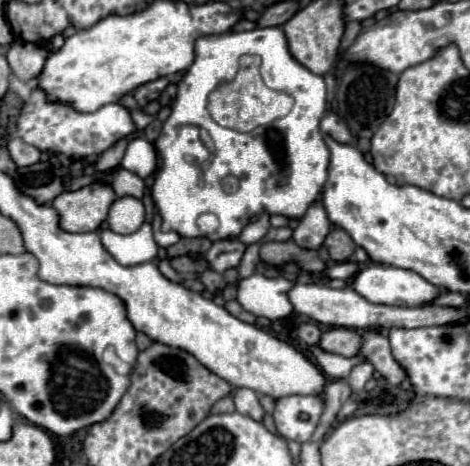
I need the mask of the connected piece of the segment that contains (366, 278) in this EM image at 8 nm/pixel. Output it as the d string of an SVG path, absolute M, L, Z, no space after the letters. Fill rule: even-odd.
M367 264L365 268L361 268L353 278L353 290L373 304L393 304L393 306L411 306L411 308L429 304L441 296L441 290L431 282L423 280L417 272L385 264Z

